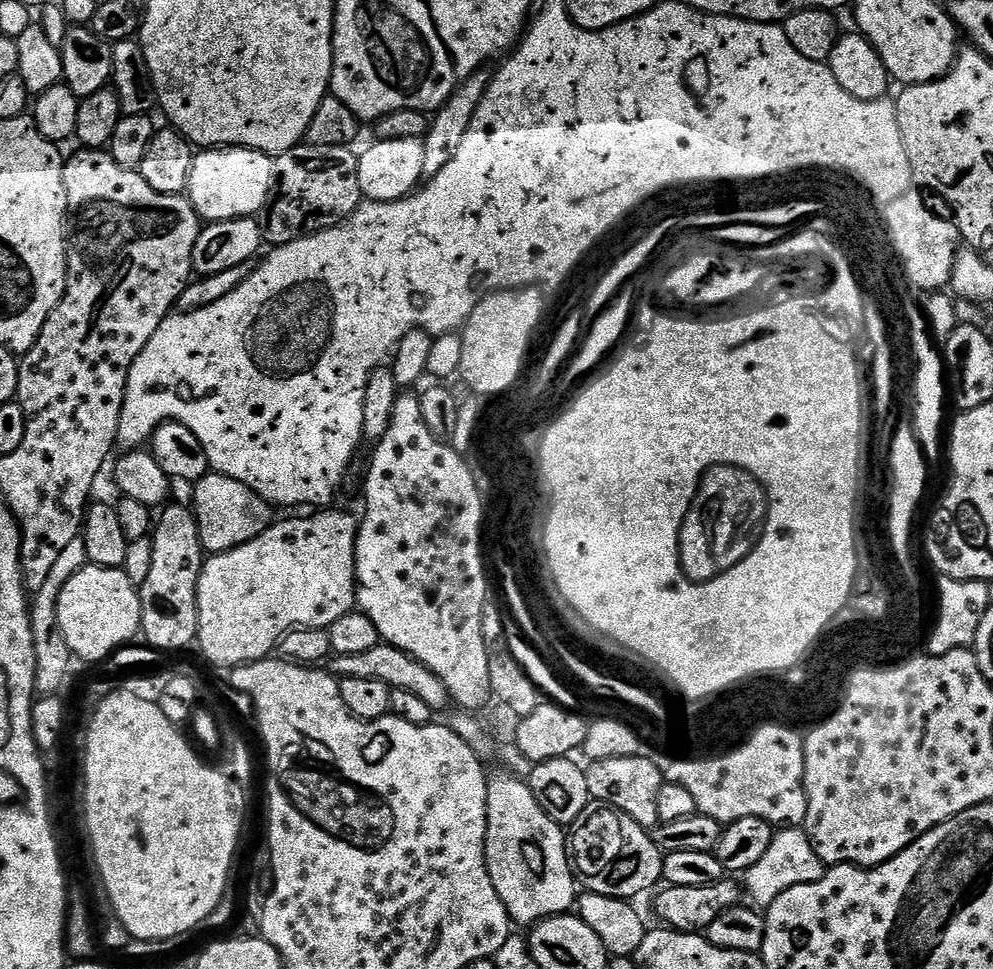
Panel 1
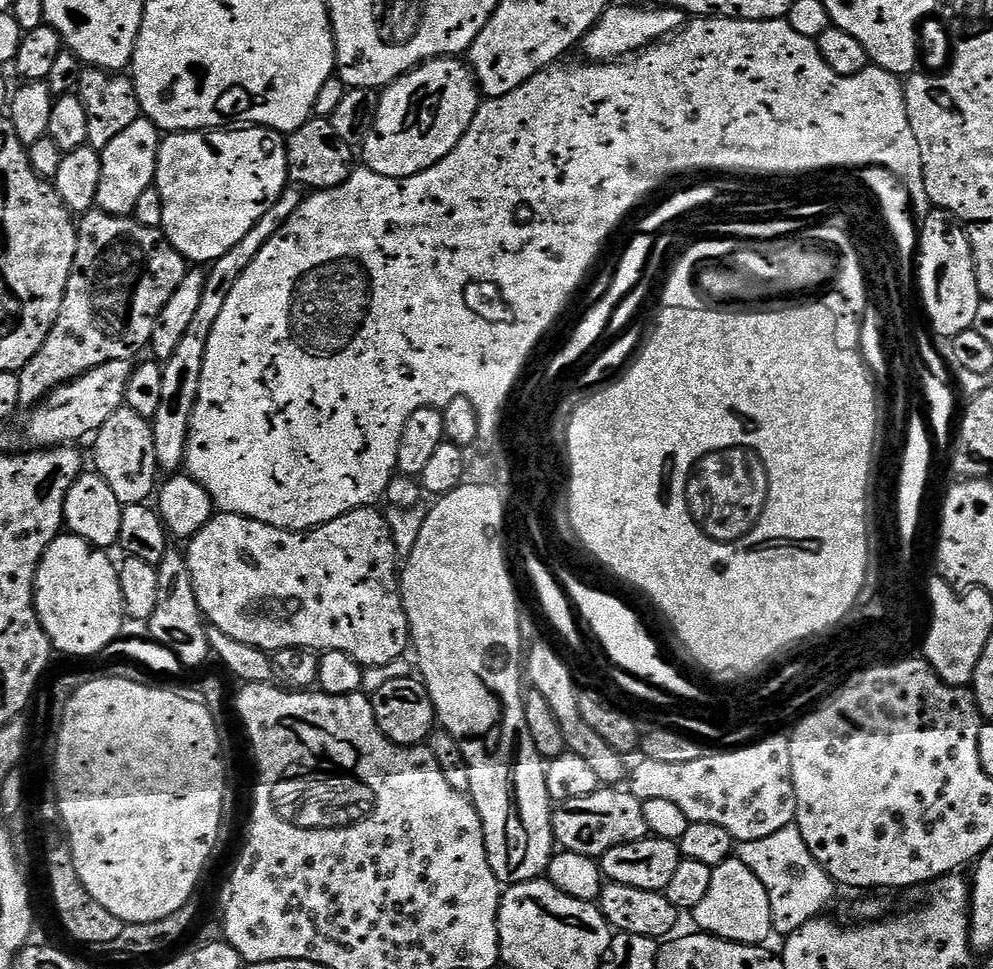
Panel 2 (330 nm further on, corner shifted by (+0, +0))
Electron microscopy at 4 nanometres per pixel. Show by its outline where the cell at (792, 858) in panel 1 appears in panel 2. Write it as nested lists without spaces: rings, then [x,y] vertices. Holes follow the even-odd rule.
[[[794,826],[777,830],[766,838],[754,838],[754,842],[739,841],[738,858],[754,874],[758,874],[758,882],[766,886],[766,898],[770,898],[770,918],[772,919],[772,931],[780,938],[786,938],[794,930],[806,926],[806,922],[823,917],[825,915],[824,907],[836,896],[838,885],[836,881],[826,874],[826,870],[816,859],[814,854],[810,854],[810,846],[806,846],[806,838]]]

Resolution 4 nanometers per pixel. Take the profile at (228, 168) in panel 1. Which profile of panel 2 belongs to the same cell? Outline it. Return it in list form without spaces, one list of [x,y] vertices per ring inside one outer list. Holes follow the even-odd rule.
[[[232,126],[227,130],[173,132],[161,139],[156,163],[154,187],[162,198],[160,228],[185,260],[196,266],[211,265],[254,227],[254,222],[278,202],[289,184],[288,146],[285,137],[273,128]]]

